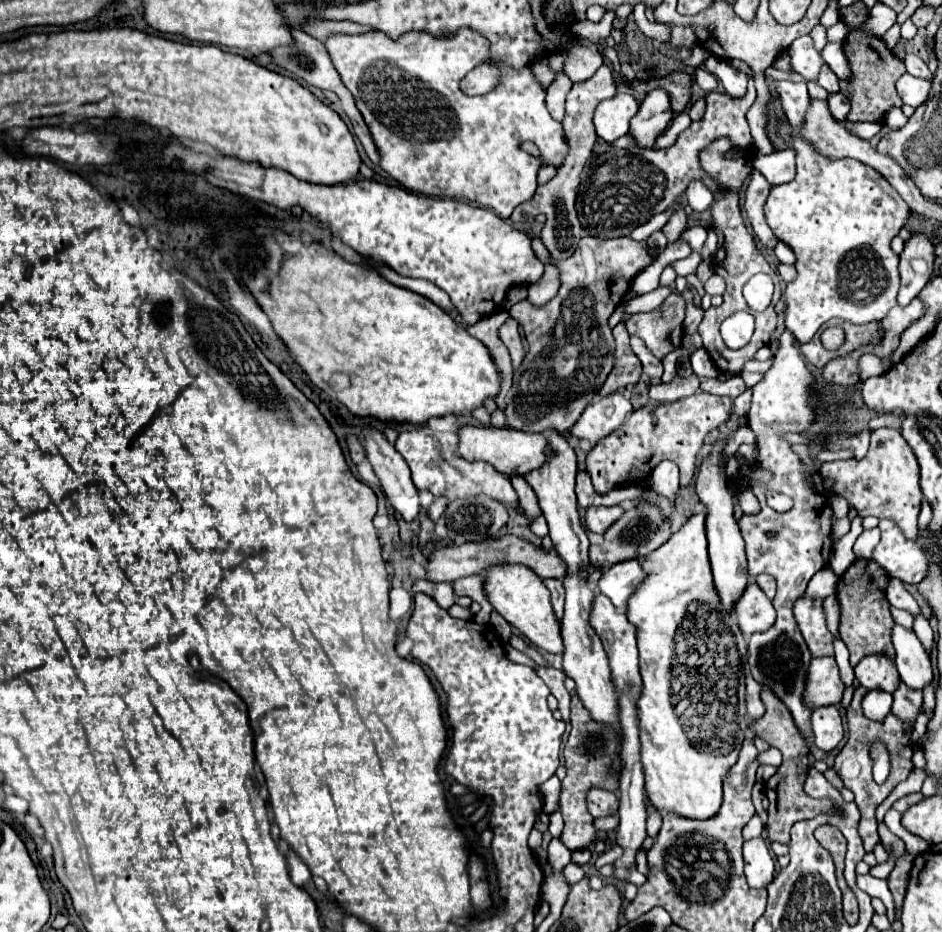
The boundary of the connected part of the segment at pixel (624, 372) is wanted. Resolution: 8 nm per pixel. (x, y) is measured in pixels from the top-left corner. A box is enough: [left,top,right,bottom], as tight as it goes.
[600,321,642,395]

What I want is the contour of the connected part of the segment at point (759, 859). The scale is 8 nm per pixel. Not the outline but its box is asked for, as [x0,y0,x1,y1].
[744,837,774,889]

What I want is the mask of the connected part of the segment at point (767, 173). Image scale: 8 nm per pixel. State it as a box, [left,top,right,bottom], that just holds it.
[752,149,796,185]

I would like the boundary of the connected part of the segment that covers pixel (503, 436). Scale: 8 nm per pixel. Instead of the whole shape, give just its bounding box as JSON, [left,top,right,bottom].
[458,427,548,477]

